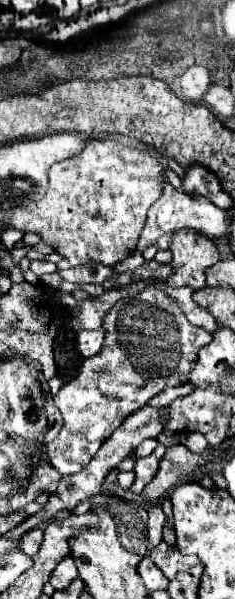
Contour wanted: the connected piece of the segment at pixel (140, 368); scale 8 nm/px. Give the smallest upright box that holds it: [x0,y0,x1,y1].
[47,298,211,476]

